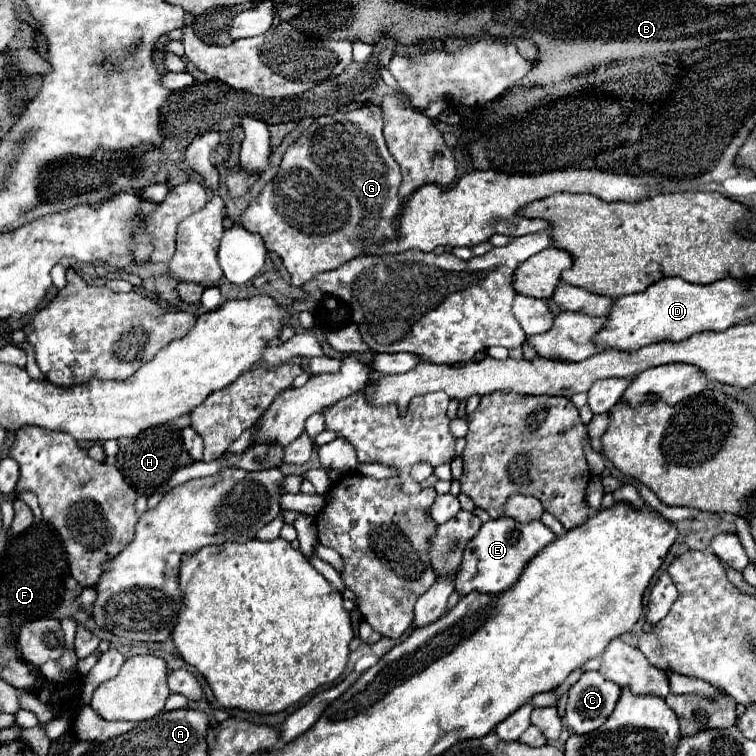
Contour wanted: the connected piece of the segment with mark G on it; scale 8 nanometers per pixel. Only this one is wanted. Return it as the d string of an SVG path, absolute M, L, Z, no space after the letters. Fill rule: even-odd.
M364 105L356 111L334 113L316 117L304 135L300 135L284 153L278 175L264 185L260 195L250 201L242 213L242 227L262 235L266 249L274 251L288 273L292 275L292 285L302 287L312 281L318 273L336 269L346 261L366 257L372 243L380 245L382 239L396 239L394 221L400 213L400 167L390 155L382 137L382 113L378 105ZM328 183L338 185L332 189ZM338 191L350 193L350 201L338 195Z

